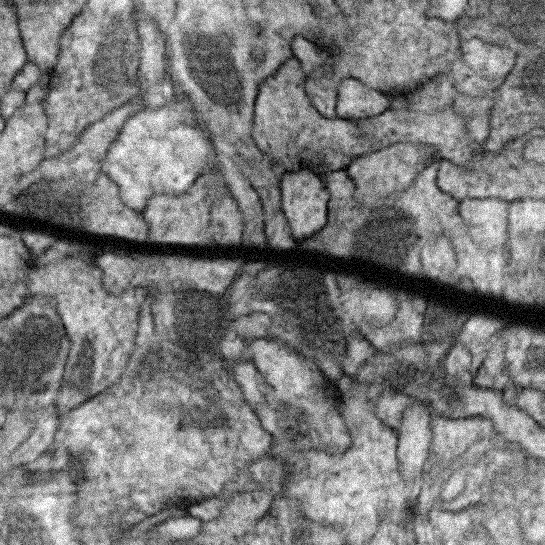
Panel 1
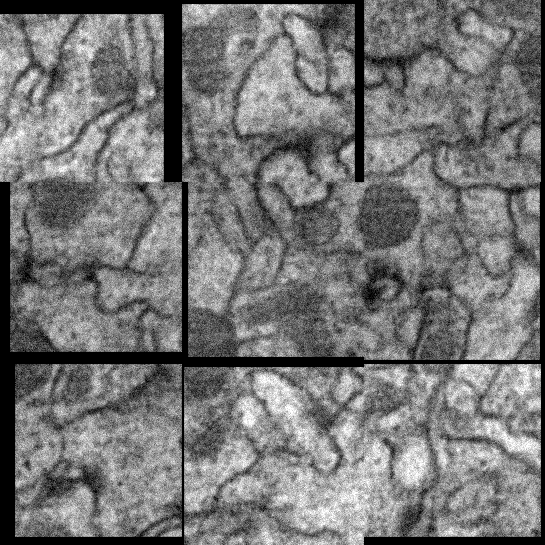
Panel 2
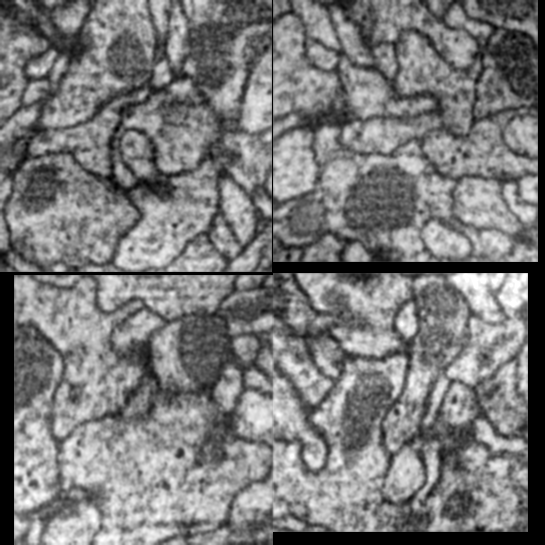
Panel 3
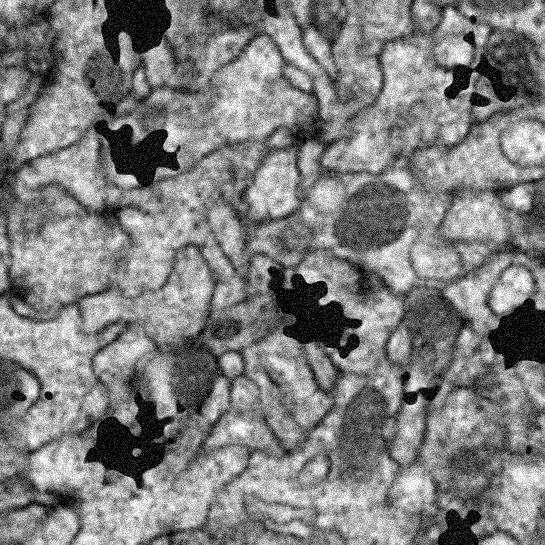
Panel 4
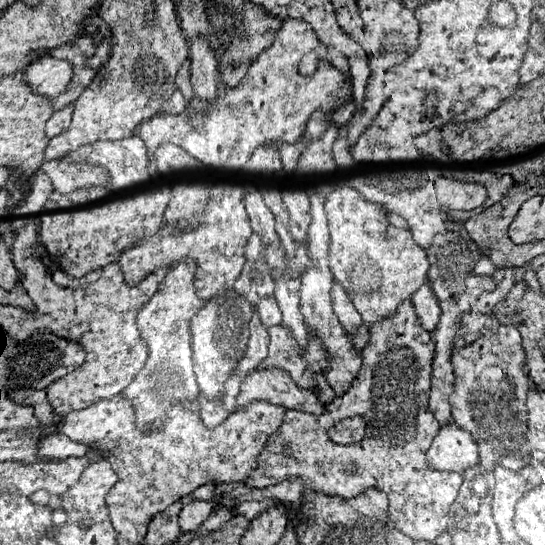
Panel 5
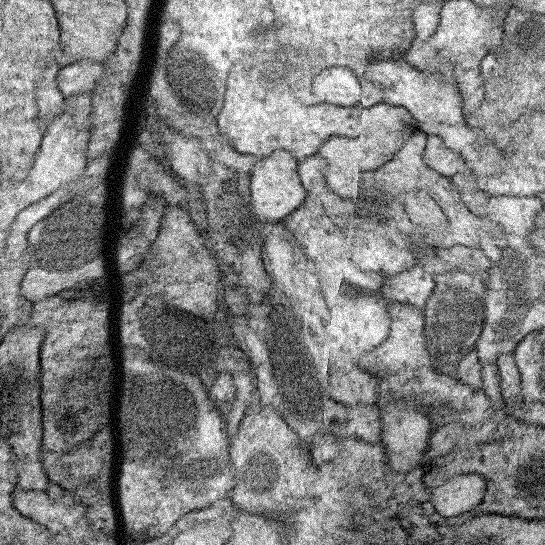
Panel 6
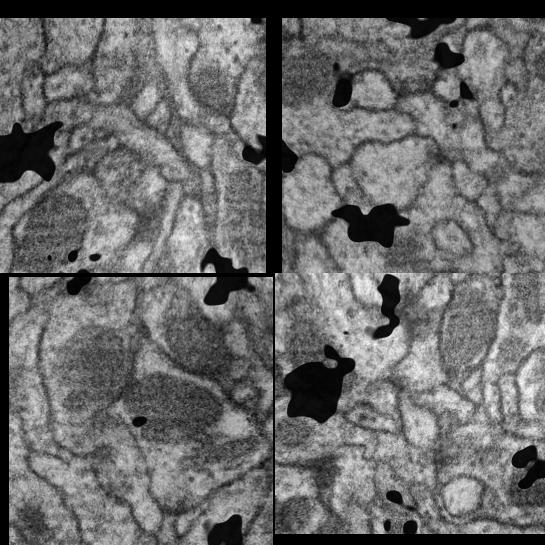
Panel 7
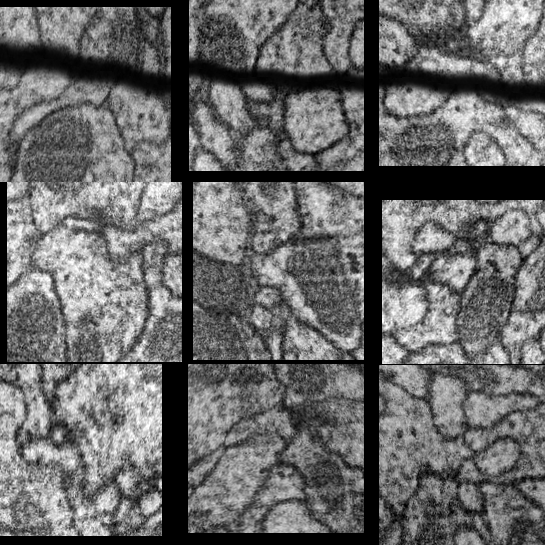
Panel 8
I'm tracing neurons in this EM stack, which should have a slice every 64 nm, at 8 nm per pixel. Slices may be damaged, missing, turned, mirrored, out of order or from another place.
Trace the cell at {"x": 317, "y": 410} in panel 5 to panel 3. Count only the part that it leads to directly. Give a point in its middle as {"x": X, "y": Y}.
{"x": 262, "y": 417}

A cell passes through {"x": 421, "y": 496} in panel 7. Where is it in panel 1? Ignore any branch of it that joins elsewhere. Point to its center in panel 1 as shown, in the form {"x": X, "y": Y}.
{"x": 428, "y": 539}

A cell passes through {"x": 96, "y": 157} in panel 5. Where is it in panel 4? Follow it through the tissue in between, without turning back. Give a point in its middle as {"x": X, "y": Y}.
{"x": 77, "y": 168}

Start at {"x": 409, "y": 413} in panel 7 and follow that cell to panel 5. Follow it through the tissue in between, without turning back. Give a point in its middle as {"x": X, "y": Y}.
{"x": 453, "y": 448}

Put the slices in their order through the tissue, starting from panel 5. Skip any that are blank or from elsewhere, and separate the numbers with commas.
5, 4, 3, 2, 1, 8, 6, 7

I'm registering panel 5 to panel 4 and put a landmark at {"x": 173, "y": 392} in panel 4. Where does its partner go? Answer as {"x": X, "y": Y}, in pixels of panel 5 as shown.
{"x": 211, "y": 338}

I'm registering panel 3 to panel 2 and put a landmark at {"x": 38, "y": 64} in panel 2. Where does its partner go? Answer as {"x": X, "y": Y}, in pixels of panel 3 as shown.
{"x": 57, "y": 46}

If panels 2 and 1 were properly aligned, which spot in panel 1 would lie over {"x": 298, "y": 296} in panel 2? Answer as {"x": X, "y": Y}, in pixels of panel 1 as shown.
{"x": 302, "y": 274}

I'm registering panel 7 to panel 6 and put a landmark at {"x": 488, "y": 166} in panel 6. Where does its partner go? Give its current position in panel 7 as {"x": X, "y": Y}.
{"x": 510, "y": 185}

